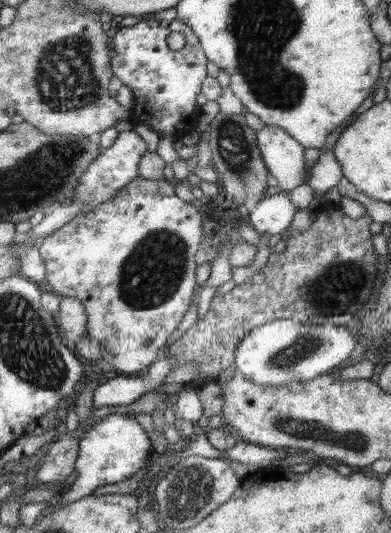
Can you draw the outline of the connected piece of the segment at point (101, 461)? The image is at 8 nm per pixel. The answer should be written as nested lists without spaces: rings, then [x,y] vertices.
[[[109,413],[96,421],[92,428],[83,432],[78,442],[78,454],[74,460],[72,470],[77,476],[71,487],[59,499],[53,501],[55,507],[68,502],[74,502],[78,498],[89,496],[99,486],[114,484],[124,478],[130,478],[134,472],[138,472],[152,454],[150,440],[146,432],[136,424],[136,419],[126,414]]]

